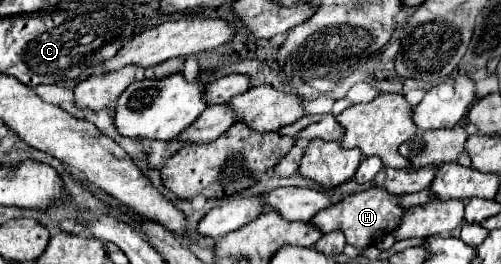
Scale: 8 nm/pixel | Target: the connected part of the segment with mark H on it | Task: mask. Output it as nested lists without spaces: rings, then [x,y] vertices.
[[[369,188],[365,192],[357,192],[351,194],[347,198],[343,198],[341,202],[333,204],[331,208],[325,208],[321,212],[317,212],[311,218],[311,224],[321,232],[333,232],[339,230],[345,234],[347,244],[355,246],[355,248],[367,248],[373,246],[375,242],[379,242],[383,236],[391,234],[393,228],[397,228],[401,214],[413,206],[421,206],[427,204],[429,200],[433,200],[433,194],[429,190],[417,192],[417,194],[409,194],[409,196],[389,196],[389,192],[385,192],[383,188]]]

